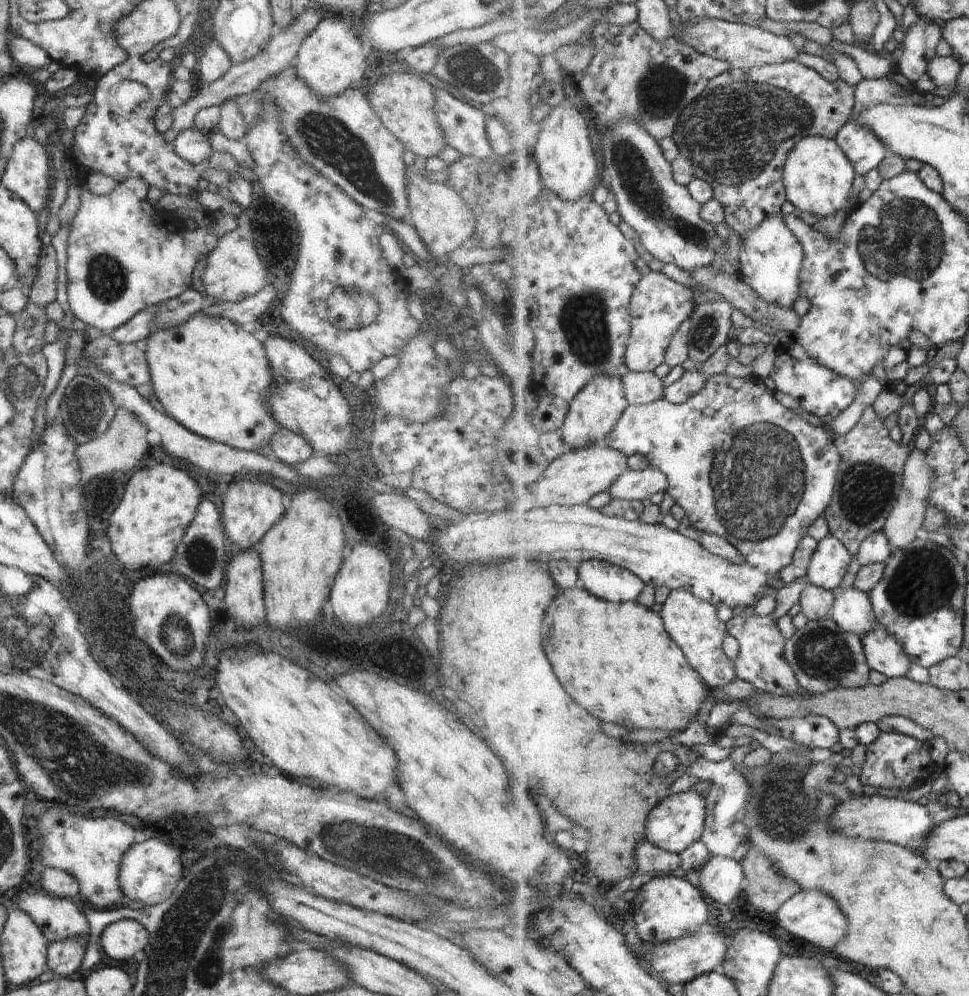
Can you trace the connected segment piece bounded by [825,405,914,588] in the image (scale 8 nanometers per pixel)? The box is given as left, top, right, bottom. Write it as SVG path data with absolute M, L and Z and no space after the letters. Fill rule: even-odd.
M875 406L864 410L862 418L844 435L836 435L836 446L842 452L842 466L838 472L836 493L830 509L826 510L832 535L846 543L852 552L852 566L840 584L842 588L854 586L862 566L858 561L862 545L872 534L883 532L889 521L893 508L901 497L905 486L905 468L909 461L914 445L903 444L892 440L890 428L878 416Z

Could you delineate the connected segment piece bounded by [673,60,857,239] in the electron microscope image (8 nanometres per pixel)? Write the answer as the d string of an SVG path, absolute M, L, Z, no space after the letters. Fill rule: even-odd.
M796 60L756 68L730 69L729 72L714 78L708 85L708 88L706 88L705 93L700 98L694 100L694 102L682 112L680 122L678 122L678 128L676 132L674 132L673 137L681 148L681 154L686 156L686 158L694 164L695 176L706 180L706 182L709 182L714 187L716 199L720 200L726 208L726 223L728 226L732 228L740 238L744 239L748 236L748 232L752 232L752 230L756 230L758 226L762 226L768 216L780 214L782 208L784 208L784 204L786 204L786 200L789 200L788 193L786 192L786 182L784 182L784 174L786 162L788 162L790 154L794 152L794 148L797 148L798 144L808 136L824 136L824 138L836 139L838 132L840 132L846 124L849 124L849 121L853 120L856 106L856 87L844 80L830 82L830 80L826 80L826 78L824 78L820 72L814 70L814 68L810 68Z

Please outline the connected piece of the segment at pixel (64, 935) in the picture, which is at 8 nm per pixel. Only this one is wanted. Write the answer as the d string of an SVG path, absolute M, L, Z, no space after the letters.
M32 890L20 892L16 903L34 920L50 943L90 935L88 918L69 898L56 898L52 894Z

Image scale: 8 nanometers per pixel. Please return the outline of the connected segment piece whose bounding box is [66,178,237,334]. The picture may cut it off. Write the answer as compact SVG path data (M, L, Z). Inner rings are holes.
M131 178L119 182L116 188L110 192L108 195L98 196L92 194L90 190L87 190L85 187L81 186L80 190L80 209L78 210L76 216L70 224L70 232L67 240L67 263L66 263L66 273L68 276L67 281L67 294L68 294L68 303L70 308L75 316L84 322L88 326L94 326L98 330L102 330L103 333L109 334L111 330L116 330L119 326L122 326L125 322L128 322L132 316L150 308L150 306L156 306L156 304L166 302L167 300L176 298L179 294L182 294L185 290L191 288L192 284L192 272L196 265L198 265L199 260L202 256L208 256L213 250L216 250L218 242L220 242L220 237L226 232L228 228L234 228L237 224L237 217L232 216L232 214L226 214L226 212L216 212L210 214L210 226L218 228L217 231L212 230L212 228L202 228L195 225L191 227L184 228L182 222L174 220L174 224L170 222L168 224L168 218L164 218L166 214L164 211L159 211L155 208L154 205L148 200L147 192L149 190L148 184L140 178Z

